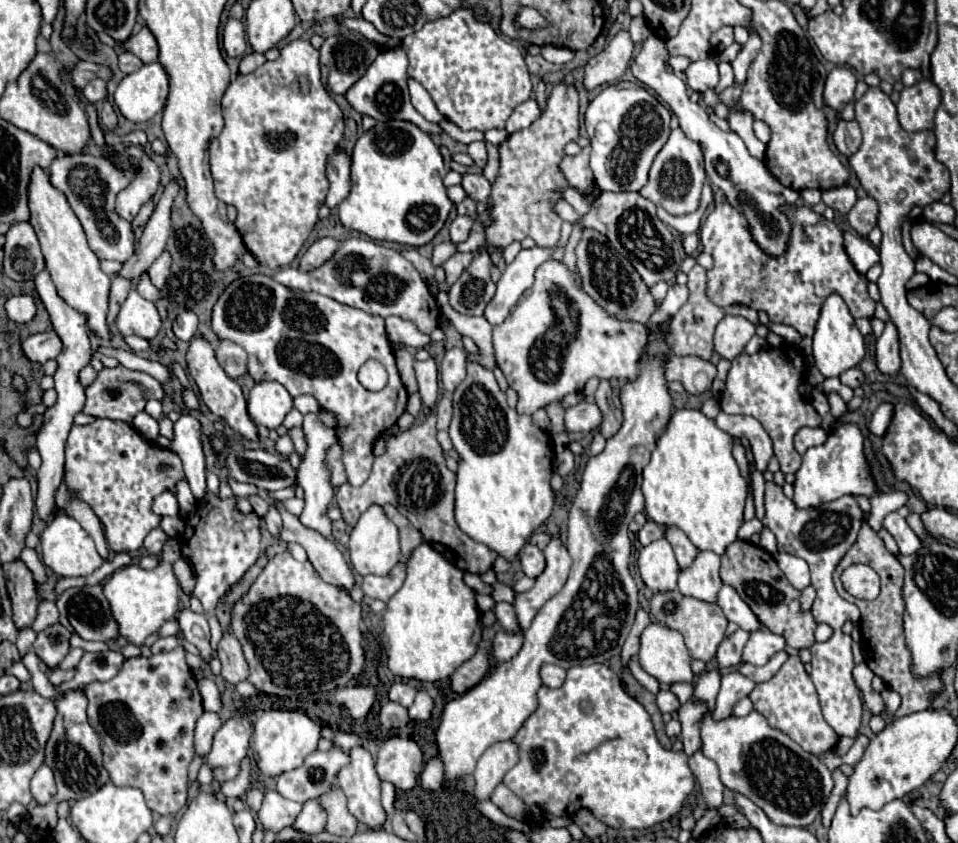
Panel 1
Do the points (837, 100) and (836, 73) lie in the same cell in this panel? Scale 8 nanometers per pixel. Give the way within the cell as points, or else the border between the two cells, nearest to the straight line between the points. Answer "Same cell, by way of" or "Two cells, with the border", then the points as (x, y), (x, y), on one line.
Same cell, by way of (832, 96)

